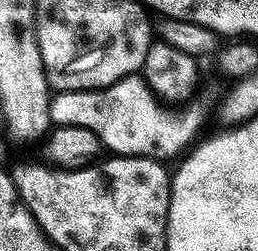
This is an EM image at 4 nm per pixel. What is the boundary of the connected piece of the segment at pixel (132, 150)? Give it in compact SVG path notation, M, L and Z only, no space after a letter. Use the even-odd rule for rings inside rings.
M140 74L129 75L110 87L94 91L58 91L49 101L50 124L59 127L79 125L79 129L91 129L91 133L99 137L102 148L114 156L148 157L158 161L176 160L198 138L200 117L179 115L173 111L176 110L162 109Z

